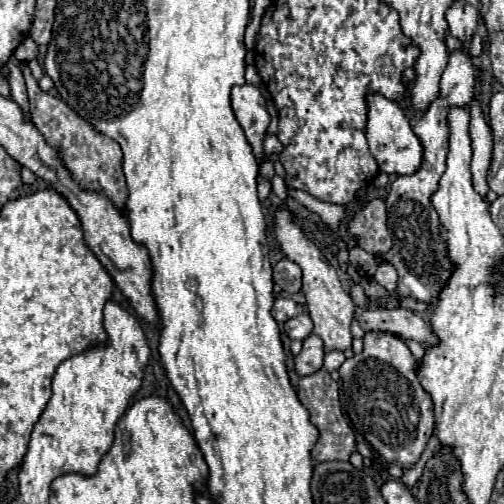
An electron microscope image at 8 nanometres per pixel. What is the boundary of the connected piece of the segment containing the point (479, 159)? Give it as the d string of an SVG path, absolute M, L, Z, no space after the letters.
M475 97L469 107L471 123L469 123L469 135L471 135L471 147L473 147L473 159L471 159L471 175L473 175L473 187L475 191L485 199L489 185L487 185L487 171L493 151L493 135L491 127L485 121L481 99Z

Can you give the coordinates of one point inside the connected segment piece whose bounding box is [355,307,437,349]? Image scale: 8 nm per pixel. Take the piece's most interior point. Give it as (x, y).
(404, 323)

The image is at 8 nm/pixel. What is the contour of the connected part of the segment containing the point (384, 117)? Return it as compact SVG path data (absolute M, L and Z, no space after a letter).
M369 95L367 105L369 105L367 141L369 151L375 157L379 169L389 175L413 175L413 171L421 167L421 141L413 133L407 115L395 101L385 99L383 95Z

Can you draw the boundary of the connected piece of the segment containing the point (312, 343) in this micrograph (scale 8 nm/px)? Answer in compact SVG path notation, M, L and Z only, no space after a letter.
M309 335L303 341L301 353L295 357L295 371L299 375L313 375L323 367L323 359L325 359L323 341L317 335Z

